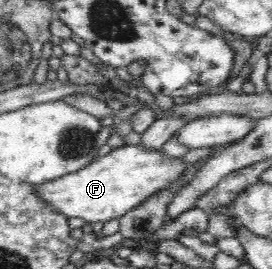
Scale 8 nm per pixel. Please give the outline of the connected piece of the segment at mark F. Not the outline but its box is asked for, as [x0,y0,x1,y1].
[32,145,189,223]

